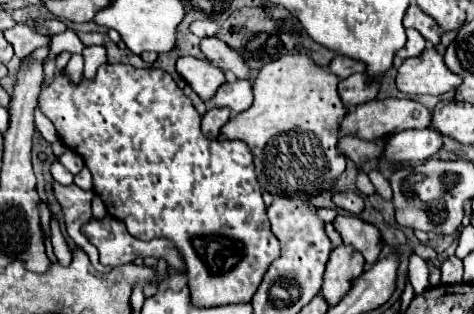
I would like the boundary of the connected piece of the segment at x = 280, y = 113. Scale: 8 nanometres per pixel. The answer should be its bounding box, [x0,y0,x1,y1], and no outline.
[222,54,346,200]

